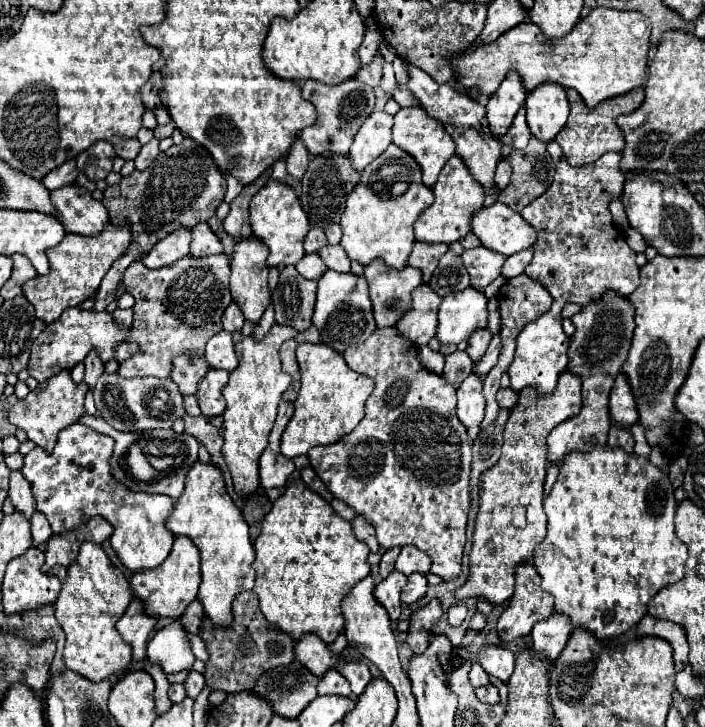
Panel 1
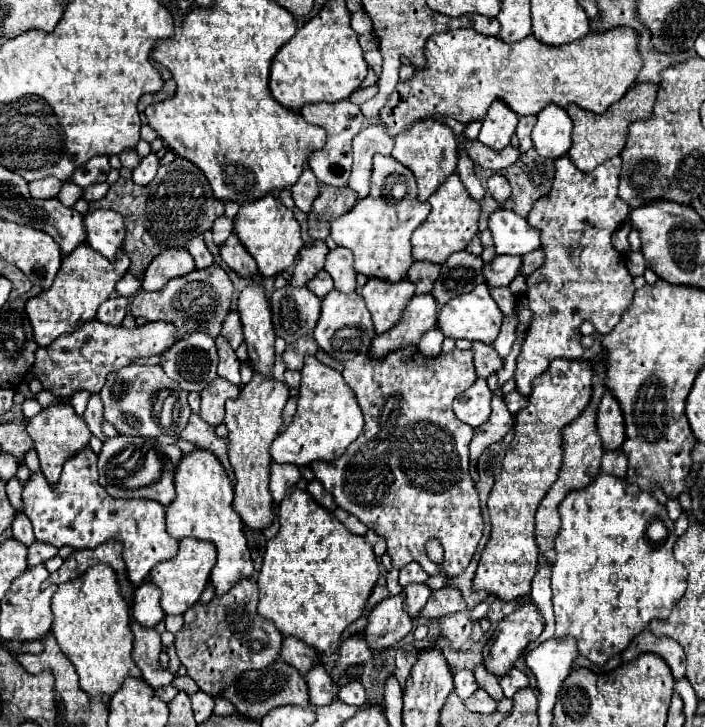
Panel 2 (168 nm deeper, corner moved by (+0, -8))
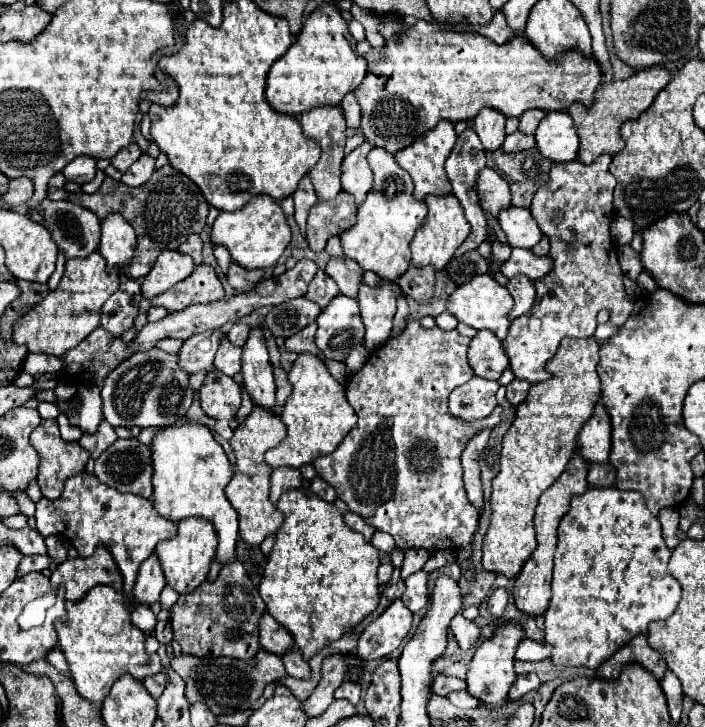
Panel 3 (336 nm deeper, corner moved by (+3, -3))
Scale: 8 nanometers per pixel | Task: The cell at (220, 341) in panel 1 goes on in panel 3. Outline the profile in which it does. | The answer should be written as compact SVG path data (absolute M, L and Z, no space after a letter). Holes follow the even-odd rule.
M226 337L222 339L216 357L214 357L214 367L228 377L234 377L240 371L240 361L242 361L242 349L232 345Z

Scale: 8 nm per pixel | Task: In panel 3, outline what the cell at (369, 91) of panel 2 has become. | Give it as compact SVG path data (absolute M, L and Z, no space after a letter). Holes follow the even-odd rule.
M348 93L342 101L342 113L344 113L344 119L346 119L346 127L348 129L356 129L360 125L360 105L356 103L356 97L354 93Z

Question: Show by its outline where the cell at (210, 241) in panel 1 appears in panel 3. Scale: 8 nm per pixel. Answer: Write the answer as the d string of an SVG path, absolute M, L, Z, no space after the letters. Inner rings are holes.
M198 235L188 237L188 239L186 239L186 243L182 243L178 251L180 251L180 253L184 253L184 255L190 255L190 257L194 259L194 263L196 263L196 265L200 265L200 263L202 263L202 239L200 239Z

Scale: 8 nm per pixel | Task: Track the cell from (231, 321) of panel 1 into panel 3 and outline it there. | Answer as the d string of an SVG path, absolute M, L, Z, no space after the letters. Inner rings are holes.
M234 323L234 327L228 331L226 337L228 337L230 343L242 347L242 345L246 343L246 339L248 339L248 333L250 333L250 327L248 327L248 325L244 325L244 323Z

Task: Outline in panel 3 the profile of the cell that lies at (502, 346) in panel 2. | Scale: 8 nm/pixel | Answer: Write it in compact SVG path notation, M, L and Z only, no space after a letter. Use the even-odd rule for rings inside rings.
M510 277L508 279L508 291L512 293L514 297L514 309L510 313L510 321L520 317L522 313L528 313L532 303L534 303L534 297L536 297L536 289L534 289L534 281L530 277Z

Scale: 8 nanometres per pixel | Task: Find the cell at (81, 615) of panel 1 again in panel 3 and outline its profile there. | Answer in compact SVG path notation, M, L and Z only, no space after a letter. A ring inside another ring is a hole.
M96 585L92 591L88 591L88 595L82 601L68 601L66 609L68 621L56 625L60 649L70 665L78 693L90 703L100 705L114 681L124 673L130 673L134 679L142 681L144 677L162 671L160 657L156 653L152 655L152 667L148 667L150 655L144 649L146 635L130 623L124 593L118 593L108 585Z

